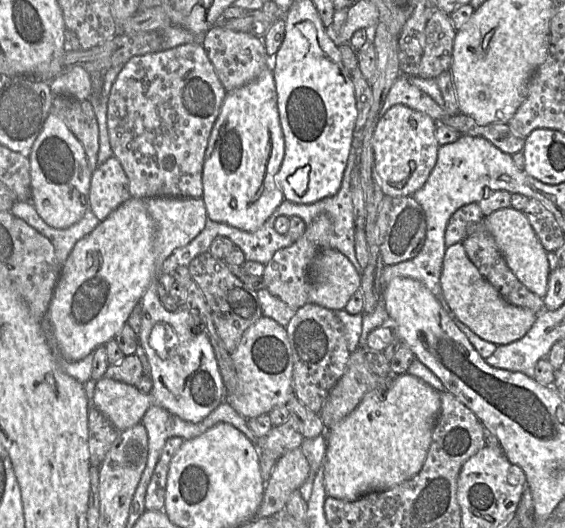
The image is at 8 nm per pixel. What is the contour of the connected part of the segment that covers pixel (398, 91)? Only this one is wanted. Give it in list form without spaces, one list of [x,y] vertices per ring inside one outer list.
[[[401,73],[395,80],[379,111],[379,119],[390,107],[396,104],[402,104],[413,110],[425,113],[437,123],[441,118],[449,115],[429,95],[412,85],[407,77]]]

